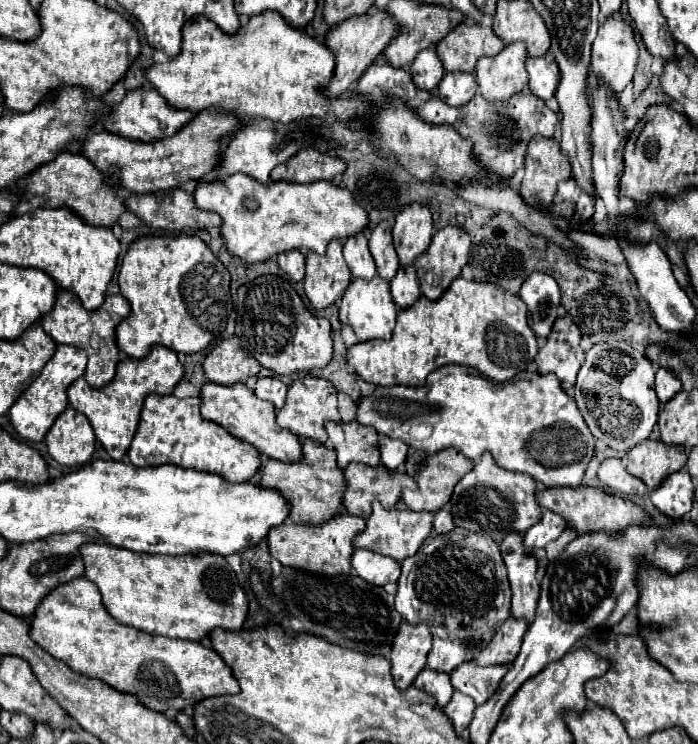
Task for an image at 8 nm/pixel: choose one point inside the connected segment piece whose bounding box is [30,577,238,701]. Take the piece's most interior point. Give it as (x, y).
(70, 622)

